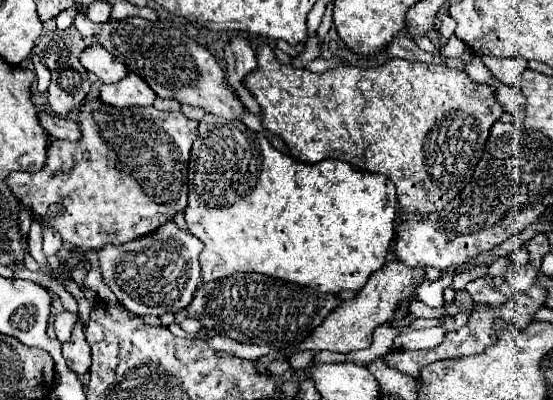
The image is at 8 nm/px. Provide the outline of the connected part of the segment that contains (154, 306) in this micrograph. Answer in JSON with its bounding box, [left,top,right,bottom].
[98,222,202,316]

